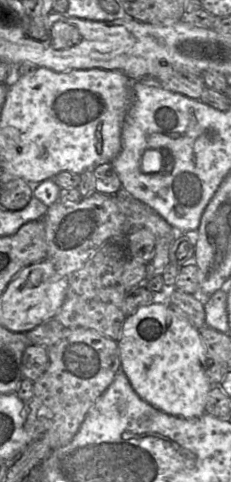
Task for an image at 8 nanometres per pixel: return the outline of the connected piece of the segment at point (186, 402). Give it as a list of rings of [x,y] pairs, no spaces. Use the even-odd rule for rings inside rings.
[[[164,303],[141,306],[126,317],[118,348],[121,371],[145,402],[165,414],[186,419],[206,413],[207,396],[213,387],[205,374],[208,358],[198,329],[184,316]]]

